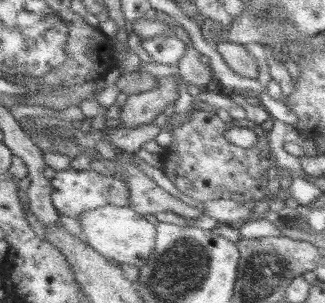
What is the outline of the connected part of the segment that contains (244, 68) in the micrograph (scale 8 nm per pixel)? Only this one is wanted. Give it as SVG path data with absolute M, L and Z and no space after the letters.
M225 41L217 45L217 49L225 57L230 68L237 74L250 79L261 77L259 59L256 59L247 47L243 47L242 44L236 42Z

